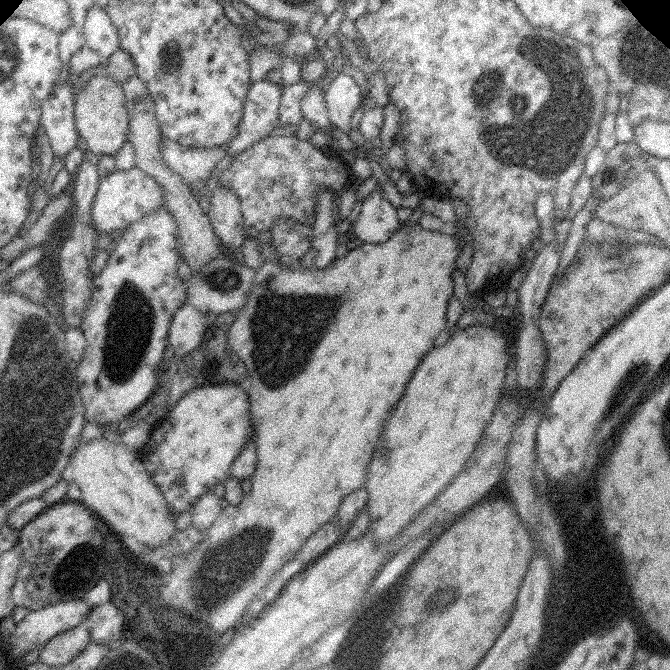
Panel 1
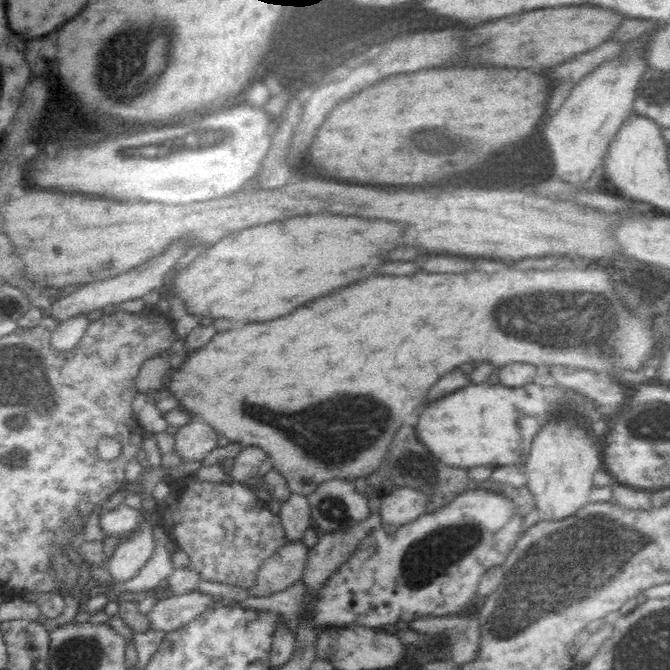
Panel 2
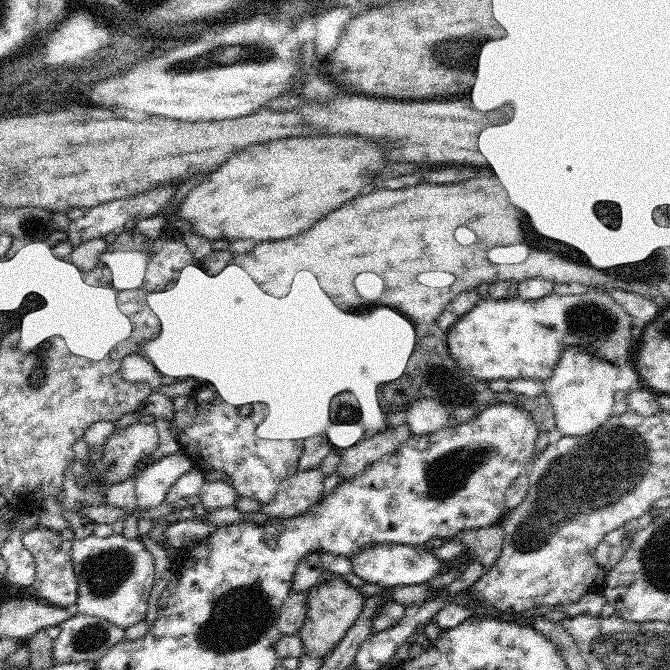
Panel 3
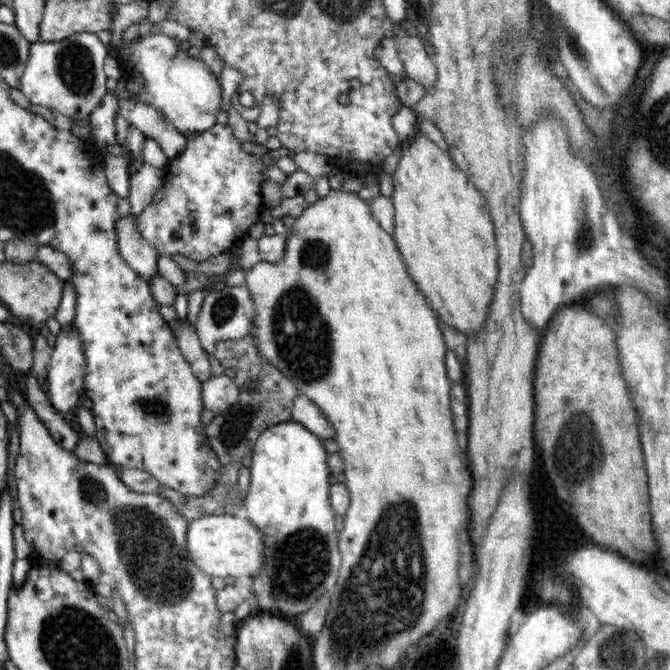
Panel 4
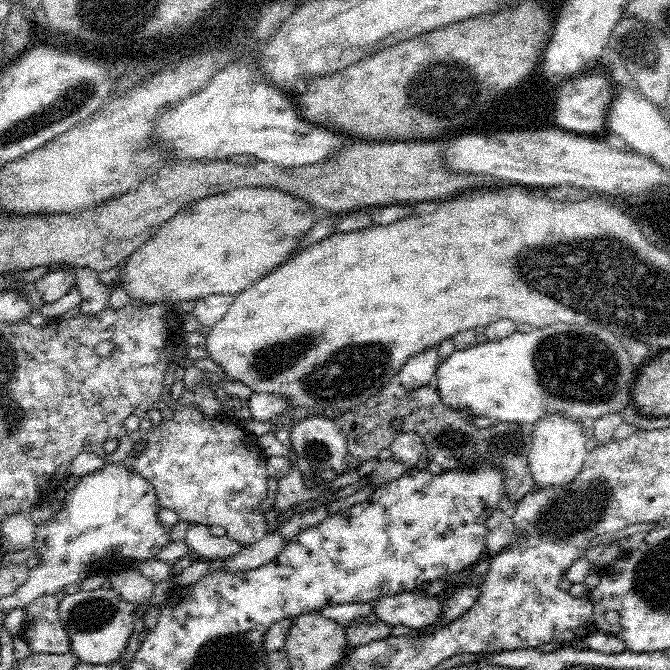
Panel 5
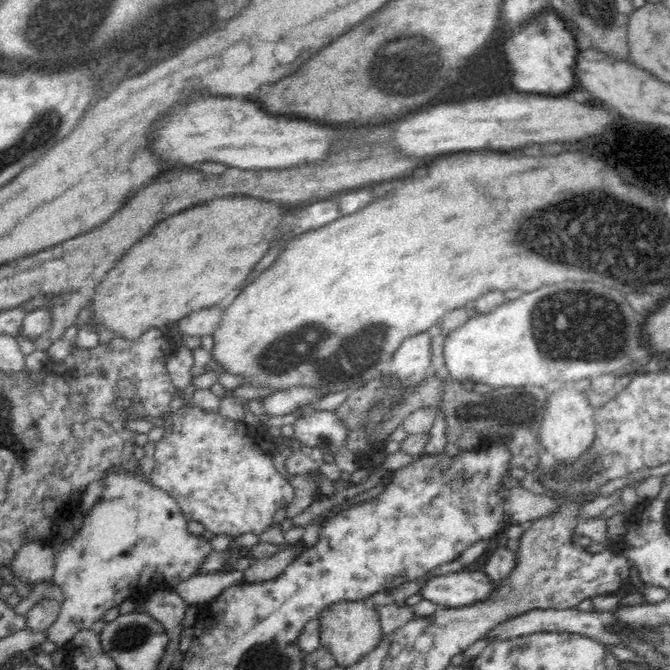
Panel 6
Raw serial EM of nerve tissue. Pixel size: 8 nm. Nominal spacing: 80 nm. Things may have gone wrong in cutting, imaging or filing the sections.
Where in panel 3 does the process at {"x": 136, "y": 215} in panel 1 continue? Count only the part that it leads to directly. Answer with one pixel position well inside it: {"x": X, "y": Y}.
{"x": 385, "y": 565}

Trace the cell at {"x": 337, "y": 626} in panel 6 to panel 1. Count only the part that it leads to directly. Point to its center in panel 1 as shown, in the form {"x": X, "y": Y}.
{"x": 99, "y": 117}

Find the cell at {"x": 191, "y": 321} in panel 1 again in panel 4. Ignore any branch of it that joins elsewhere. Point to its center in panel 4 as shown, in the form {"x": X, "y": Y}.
{"x": 219, "y": 393}

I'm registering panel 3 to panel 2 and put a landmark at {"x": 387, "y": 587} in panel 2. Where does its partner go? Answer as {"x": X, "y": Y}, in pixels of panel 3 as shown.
{"x": 411, "y": 501}

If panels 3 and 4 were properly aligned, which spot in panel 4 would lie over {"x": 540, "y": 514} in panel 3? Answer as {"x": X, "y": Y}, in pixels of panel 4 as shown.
{"x": 115, "y": 502}

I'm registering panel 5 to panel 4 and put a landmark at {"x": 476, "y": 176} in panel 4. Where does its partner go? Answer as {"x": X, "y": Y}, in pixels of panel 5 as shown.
{"x": 172, "y": 213}

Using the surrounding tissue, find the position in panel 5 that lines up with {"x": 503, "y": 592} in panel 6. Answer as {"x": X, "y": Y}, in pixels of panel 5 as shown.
{"x": 469, "y": 622}

